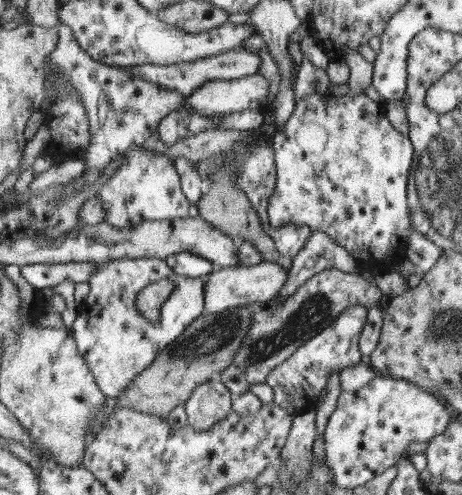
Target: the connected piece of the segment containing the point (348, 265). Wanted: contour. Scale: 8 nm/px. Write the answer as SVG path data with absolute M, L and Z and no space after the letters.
M312 231L308 242L304 243L303 249L293 259L288 281L284 282L280 292L273 297L276 307L282 307L286 299L306 283L306 279L320 275L325 269L336 268L345 272L358 270L358 264L352 255L324 231Z

